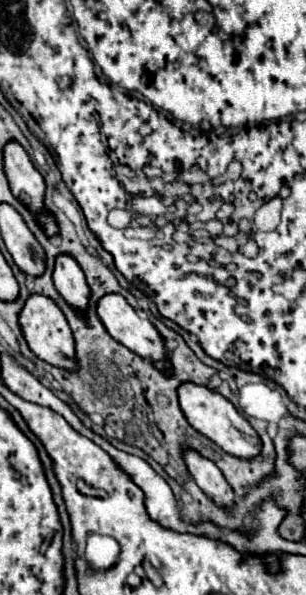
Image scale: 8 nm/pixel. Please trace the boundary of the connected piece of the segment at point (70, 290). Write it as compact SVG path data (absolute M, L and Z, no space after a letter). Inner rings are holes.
M61 253L55 257L53 283L67 303L71 303L79 311L85 311L89 291L87 291L85 275L83 275L79 263L71 255Z

